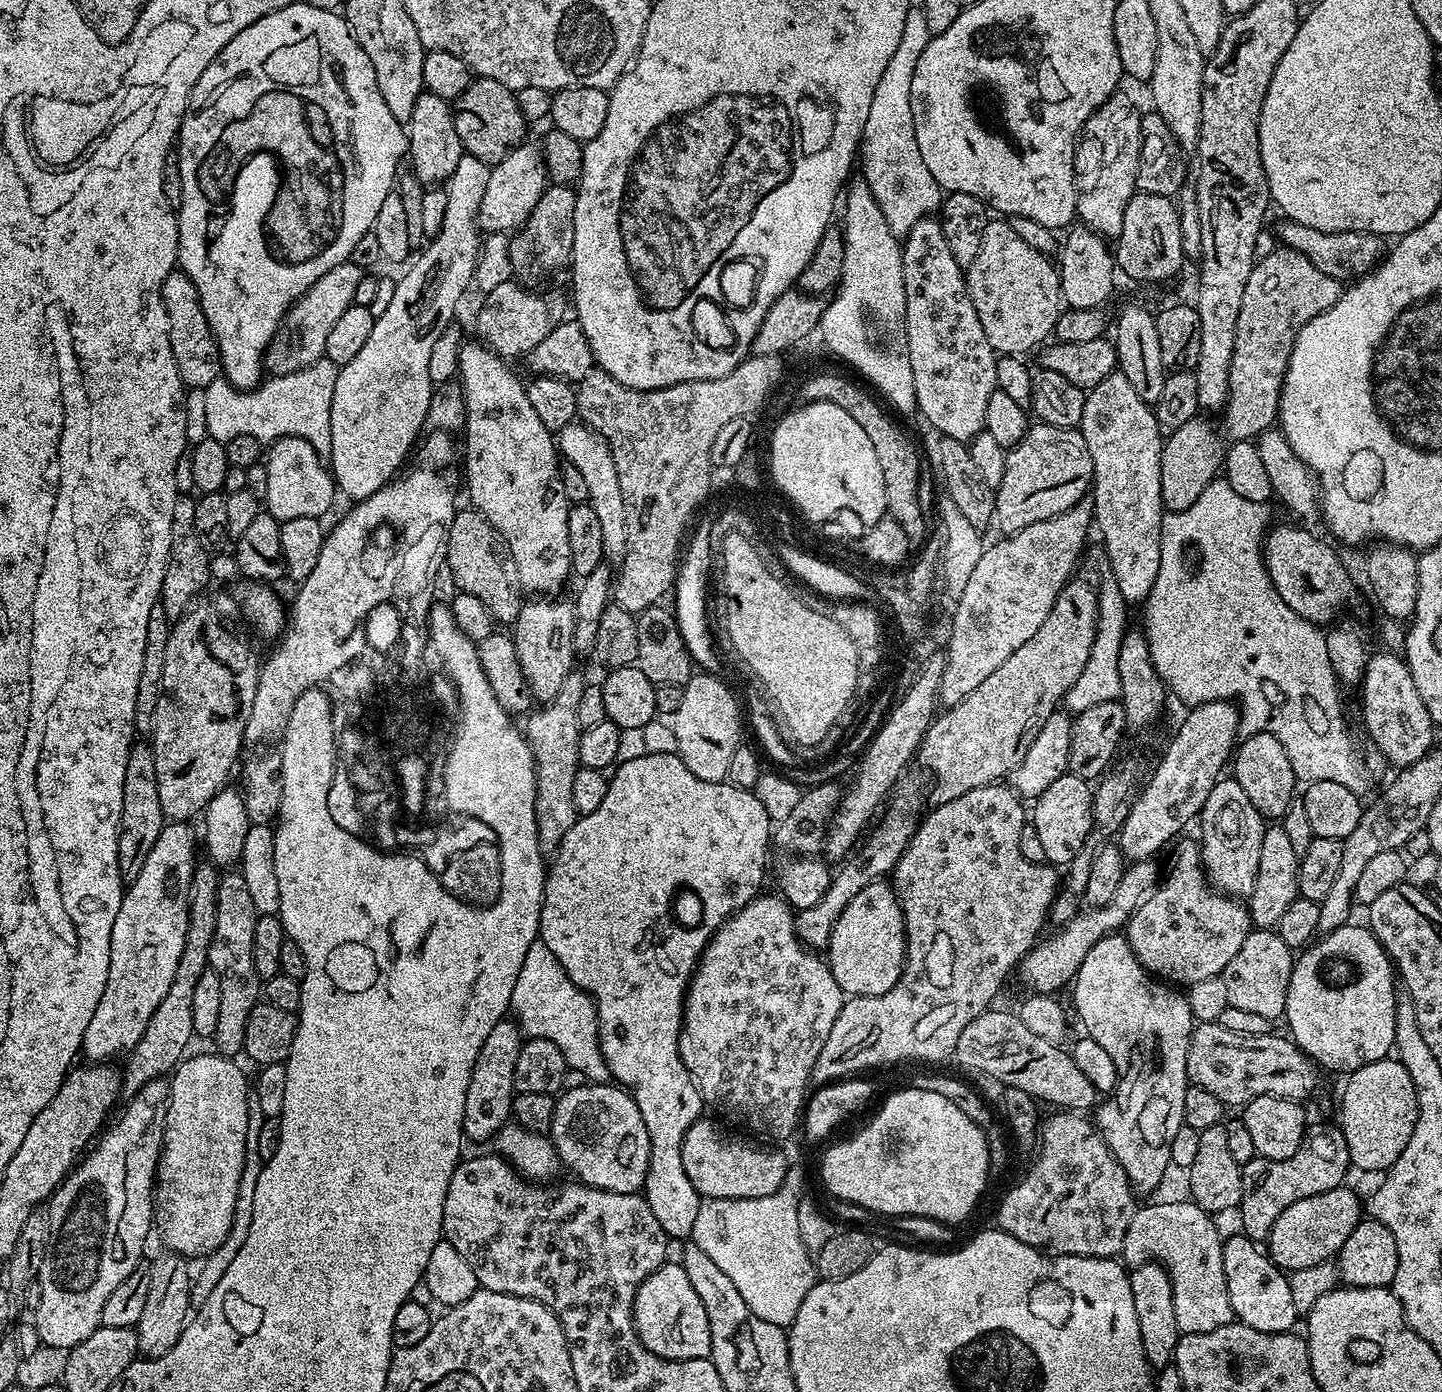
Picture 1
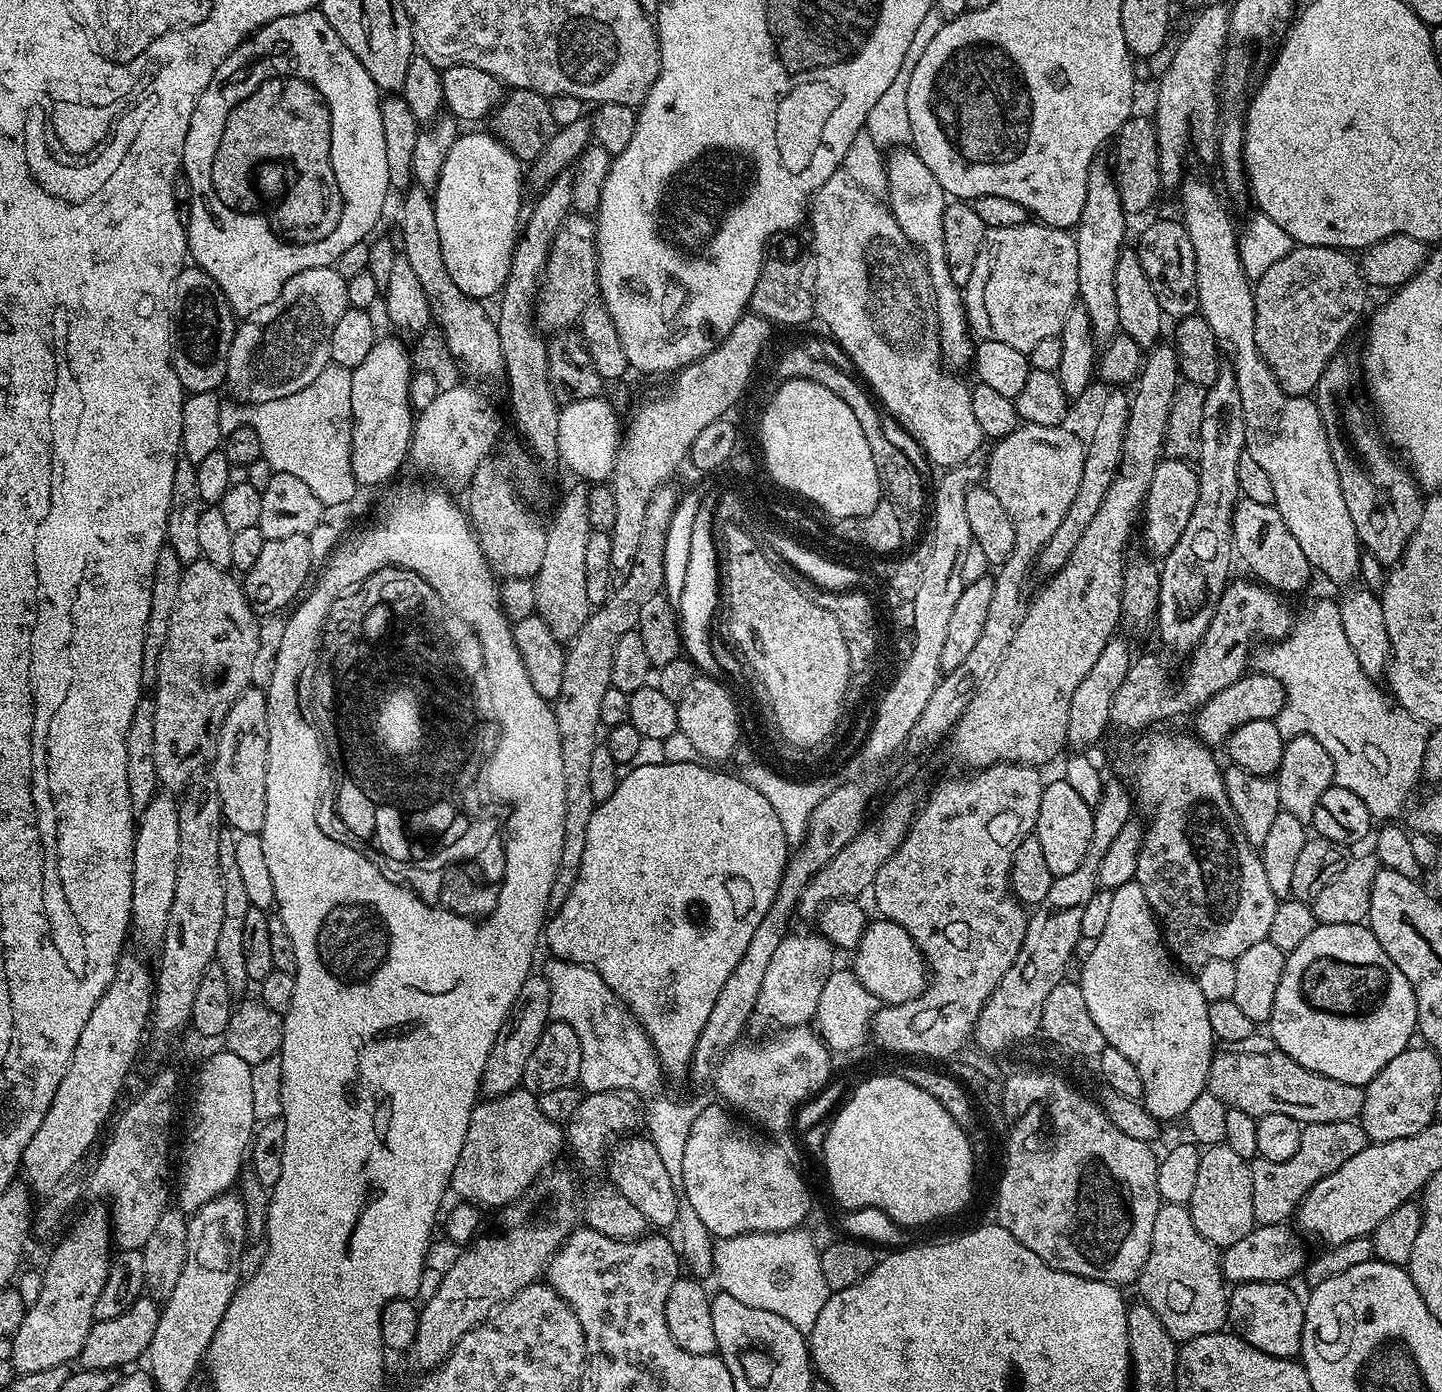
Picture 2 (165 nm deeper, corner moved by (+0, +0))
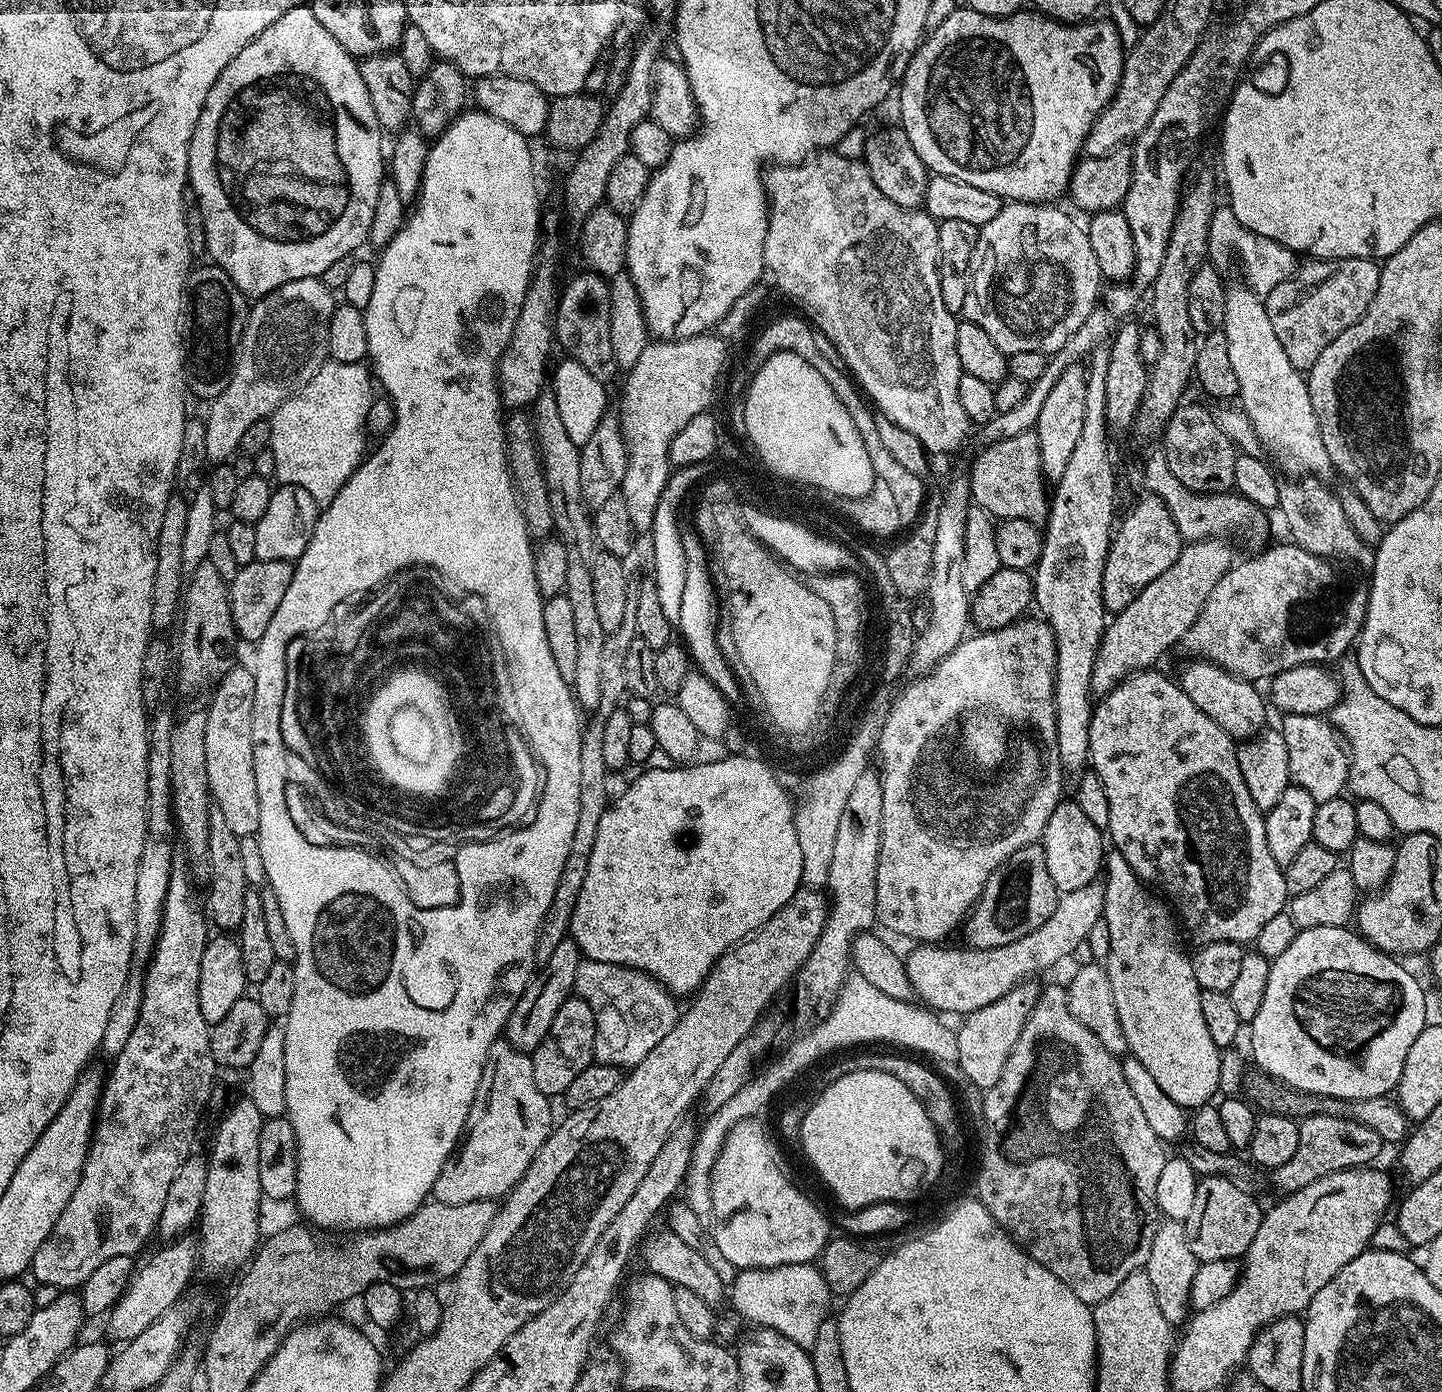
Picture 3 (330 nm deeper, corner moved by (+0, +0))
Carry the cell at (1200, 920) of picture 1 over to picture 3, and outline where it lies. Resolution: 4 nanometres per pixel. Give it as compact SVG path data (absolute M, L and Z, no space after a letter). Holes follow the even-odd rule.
M1160 670L1133 672L1114 690L1099 697L1098 703L1092 710L1088 754L1091 771L1098 774L1106 790L1106 802L1110 802L1110 818L1106 832L1110 837L1111 847L1120 852L1122 858L1126 858L1126 862L1130 862L1130 866L1145 885L1163 893L1167 903L1174 909L1183 931L1185 933L1188 931L1196 939L1197 945L1210 942L1234 942L1247 945L1255 941L1258 930L1266 926L1269 918L1274 918L1274 914L1285 911L1290 897L1284 881L1284 869L1278 866L1278 862L1274 862L1274 857L1270 854L1270 846L1266 846L1265 813L1261 812L1254 798L1250 798L1250 790L1246 790L1242 770L1238 770L1237 741L1233 740L1230 734L1226 734L1226 730L1222 730L1222 726L1218 726L1214 718L1206 718L1206 714L1202 714L1202 710L1198 710L1198 706L1190 702L1190 694L1180 689L1179 683L1173 677L1171 680L1170 677L1156 671Z

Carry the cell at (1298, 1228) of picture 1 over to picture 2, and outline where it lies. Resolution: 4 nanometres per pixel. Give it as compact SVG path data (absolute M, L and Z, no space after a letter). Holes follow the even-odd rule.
M1287 1223L1261 1224L1252 1228L1246 1238L1238 1238L1238 1242L1223 1249L1220 1268L1224 1272L1225 1281L1232 1286L1246 1282L1288 1282L1295 1272L1303 1273L1306 1255L1304 1244L1300 1241L1301 1233L1295 1227L1288 1227Z

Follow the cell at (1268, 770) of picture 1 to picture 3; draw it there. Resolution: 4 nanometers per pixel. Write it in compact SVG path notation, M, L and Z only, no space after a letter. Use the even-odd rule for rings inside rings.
M1196 658L1188 663L1192 664L1181 670L1178 683L1180 689L1190 694L1190 702L1194 702L1194 706L1198 706L1198 710L1202 710L1206 718L1214 718L1214 722L1218 722L1218 726L1222 726L1222 730L1226 730L1226 734L1230 734L1237 742L1246 741L1264 731L1269 723L1270 708L1265 697L1264 700L1260 697L1260 692L1256 689L1259 687L1253 681L1235 676L1233 672L1219 668L1203 658Z

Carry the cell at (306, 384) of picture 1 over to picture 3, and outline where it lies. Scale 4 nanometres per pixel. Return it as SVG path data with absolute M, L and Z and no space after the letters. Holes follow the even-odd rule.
M329 359L294 395L286 398L270 417L276 480L302 486L317 506L327 506L346 486L365 459L364 428L368 424L374 377L367 363Z

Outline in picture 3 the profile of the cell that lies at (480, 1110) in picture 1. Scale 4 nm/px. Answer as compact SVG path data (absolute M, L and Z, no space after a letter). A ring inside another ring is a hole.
M566 938L558 942L554 954L550 954L550 958L546 958L539 965L538 971L528 981L522 998L518 998L504 1027L503 1039L513 1044L520 1052L529 1054L539 1046L542 1038L546 1038L546 1030L550 1030L550 1025L554 1022L554 1014L558 1014L562 1002L566 1002L569 996L573 995L581 959L580 947L573 940Z

